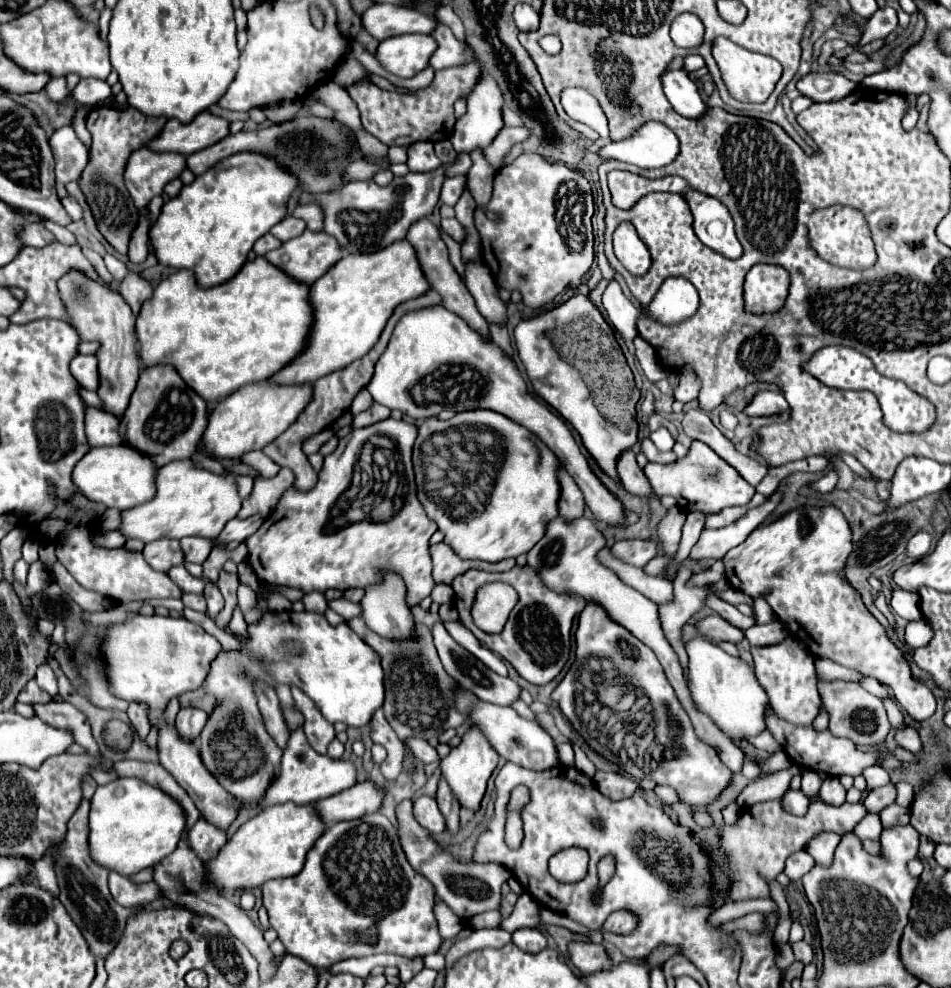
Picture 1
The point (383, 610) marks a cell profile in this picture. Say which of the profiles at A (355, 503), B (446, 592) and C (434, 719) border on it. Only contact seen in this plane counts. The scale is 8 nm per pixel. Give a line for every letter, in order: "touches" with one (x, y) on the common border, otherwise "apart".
A: touches (402, 580)
B: apart
C: touches (389, 638)

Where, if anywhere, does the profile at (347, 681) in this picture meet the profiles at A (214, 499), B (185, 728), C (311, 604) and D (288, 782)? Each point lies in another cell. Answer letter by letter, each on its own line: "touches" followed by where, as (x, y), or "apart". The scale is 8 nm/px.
A: apart
B: touches (203, 728)
C: touches (314, 612)
D: touches (271, 782)

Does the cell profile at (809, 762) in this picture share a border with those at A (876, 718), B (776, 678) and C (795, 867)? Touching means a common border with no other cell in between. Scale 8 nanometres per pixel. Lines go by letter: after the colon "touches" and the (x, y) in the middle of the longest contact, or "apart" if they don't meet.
A: touches (852, 741)
B: touches (788, 721)
C: apart

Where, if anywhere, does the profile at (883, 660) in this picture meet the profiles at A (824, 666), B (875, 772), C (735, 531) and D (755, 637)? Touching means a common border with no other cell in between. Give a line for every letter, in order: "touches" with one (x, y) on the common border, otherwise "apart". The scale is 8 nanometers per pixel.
A: touches (840, 664)
B: apart
C: touches (743, 540)
D: touches (783, 625)

